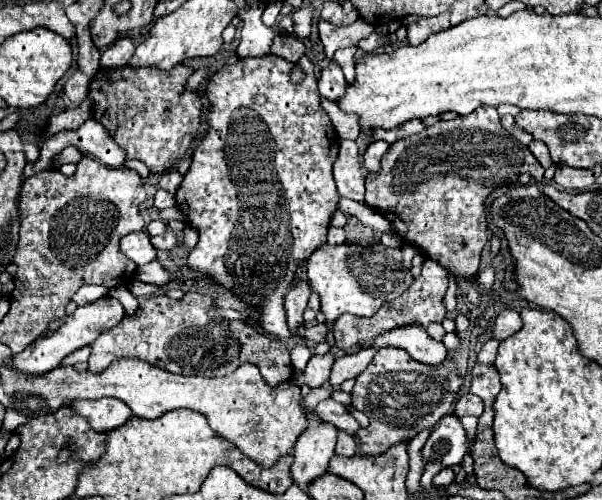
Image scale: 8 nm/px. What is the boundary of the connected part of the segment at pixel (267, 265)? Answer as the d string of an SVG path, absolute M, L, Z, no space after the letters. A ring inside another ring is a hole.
M265 55L225 65L211 77L207 97L213 105L209 131L195 149L193 163L177 189L177 209L185 215L187 225L199 231L199 241L187 257L187 265L197 275L205 275L231 291L243 303L251 303L259 311L259 327L265 333L287 339L283 297L293 285L299 265L325 245L331 215L337 211L339 193L331 169L337 159L339 137L329 115L319 105L317 77L305 55L299 63ZM293 67L305 73L301 83L291 81Z

